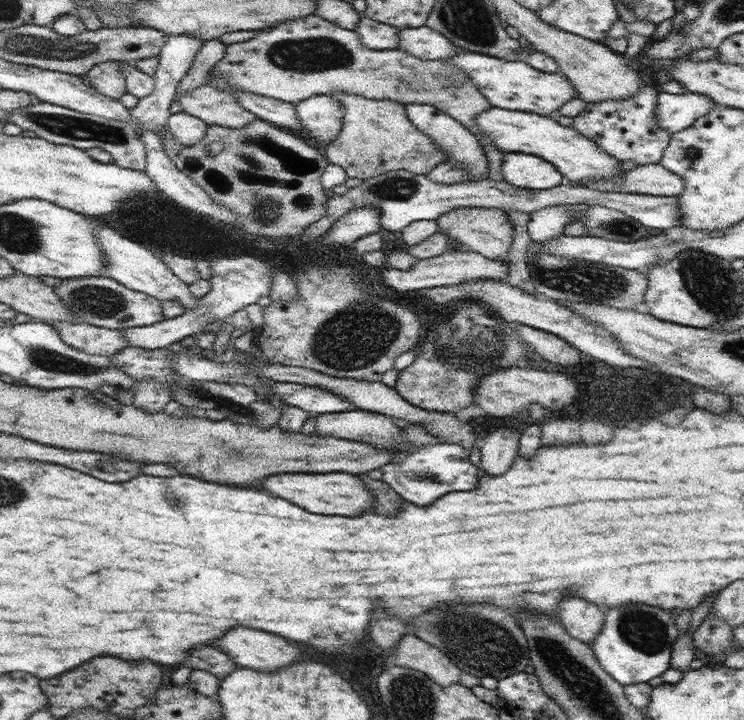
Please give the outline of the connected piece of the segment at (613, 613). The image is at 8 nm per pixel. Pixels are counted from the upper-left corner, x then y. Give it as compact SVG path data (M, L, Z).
M629 604L605 612L605 624L589 646L607 676L625 688L629 684L647 684L649 680L661 678L663 672L671 668L671 648L679 636L681 632L677 632L669 612L645 604Z

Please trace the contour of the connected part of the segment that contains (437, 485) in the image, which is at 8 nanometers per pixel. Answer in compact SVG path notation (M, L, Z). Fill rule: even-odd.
M427 444L411 454L399 454L381 468L381 480L391 486L403 500L427 506L451 490L471 490L477 486L477 468L469 462L469 452L461 444Z

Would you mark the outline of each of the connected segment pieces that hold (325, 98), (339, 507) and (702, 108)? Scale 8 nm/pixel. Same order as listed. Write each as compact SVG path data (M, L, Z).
M315 94L293 106L297 112L299 124L309 136L309 138L307 136L303 138L315 148L323 150L327 144L331 144L339 136L341 124L343 124L343 106L337 100L337 96Z
M327 472L327 474L273 474L263 480L263 486L279 496L289 500L291 504L297 504L299 508L305 508L313 514L339 514L339 516L359 516L359 512L371 508L373 496L363 486L363 482L357 476L345 474L345 472Z
M657 94L657 124L659 128L667 130L669 134L677 134L679 130L685 130L691 126L699 116L705 116L711 112L715 102L707 98L705 94Z

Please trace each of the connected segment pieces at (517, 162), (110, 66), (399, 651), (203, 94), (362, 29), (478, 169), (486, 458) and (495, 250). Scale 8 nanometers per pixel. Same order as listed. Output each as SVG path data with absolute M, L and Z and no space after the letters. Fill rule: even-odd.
M509 152L503 156L501 176L505 182L525 190L547 190L563 182L561 172L557 172L553 164L523 152Z
M109 60L105 64L95 64L87 74L89 86L93 86L99 94L119 100L121 94L127 94L125 78L121 74L121 62Z
M405 634L393 654L389 654L389 664L403 666L403 668L413 668L415 672L423 672L429 680L437 682L439 686L453 686L461 684L467 688L479 686L481 680L477 680L471 674L461 672L449 656L445 656L439 648Z
M205 82L185 94L179 94L177 102L181 104L183 112L203 120L207 126L243 128L249 122L257 120L257 116L245 110L231 92L217 90L211 82Z
M361 16L355 30L365 48L371 50L395 50L399 48L399 30L381 22L375 22L367 16Z
M405 104L405 110L407 110L407 118L411 120L411 124L419 132L427 134L427 138L431 138L431 142L439 150L445 152L447 160L455 160L457 164L461 164L461 168L467 172L463 182L485 180L487 178L487 156L485 156L479 140L475 138L475 134L471 130L467 130L463 124L459 124L457 120L453 120L449 114L435 108L433 104Z
M501 428L497 432L491 432L487 438L483 438L479 450L481 450L481 470L487 474L501 474L505 472L513 458L517 456L519 446L519 432L513 428Z
M453 208L437 218L437 228L453 238L459 246L465 246L469 252L477 252L489 260L503 260L511 250L515 234L507 212L499 208Z

